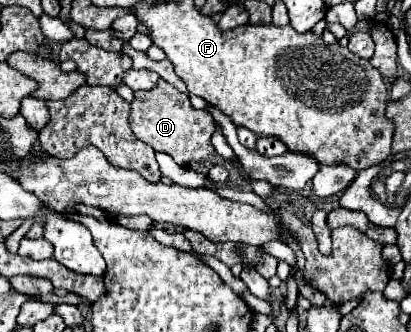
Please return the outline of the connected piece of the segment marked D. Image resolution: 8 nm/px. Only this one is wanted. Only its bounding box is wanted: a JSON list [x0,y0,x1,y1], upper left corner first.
[130,81,216,165]

